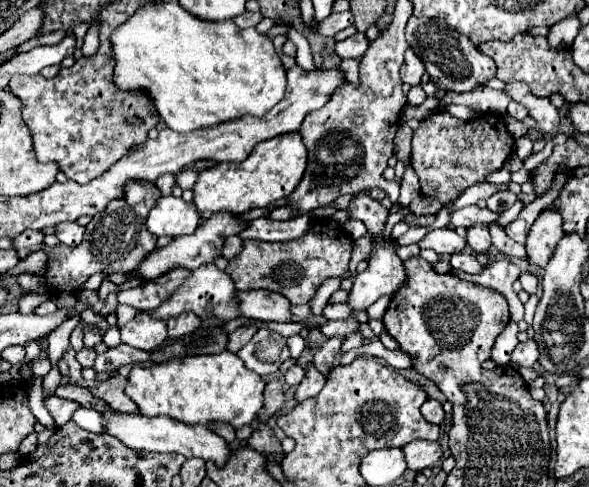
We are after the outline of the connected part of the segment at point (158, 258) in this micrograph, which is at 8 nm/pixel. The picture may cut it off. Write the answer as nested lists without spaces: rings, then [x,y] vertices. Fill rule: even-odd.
[[[214,213],[210,215],[198,229],[194,235],[184,235],[184,237],[174,237],[166,247],[156,249],[152,253],[148,253],[148,257],[144,257],[144,261],[140,261],[140,265],[128,275],[128,277],[140,277],[142,281],[152,281],[160,275],[164,275],[168,269],[176,269],[176,267],[184,267],[184,269],[196,269],[202,263],[214,263],[220,257],[224,239],[230,235],[240,233],[242,229],[246,229],[246,221],[240,219],[240,215],[232,215],[232,213]]]

